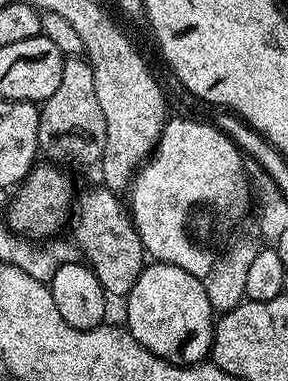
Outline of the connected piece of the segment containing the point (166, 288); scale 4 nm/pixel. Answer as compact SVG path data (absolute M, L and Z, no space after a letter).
M153 261L151 264L145 265L137 282L129 291L126 303L128 303L126 329L132 333L134 340L138 340L138 344L142 344L159 358L165 358L167 362L191 364L205 361L209 357L212 349L214 311L206 296L206 288L201 279L195 278L190 272L169 262Z

